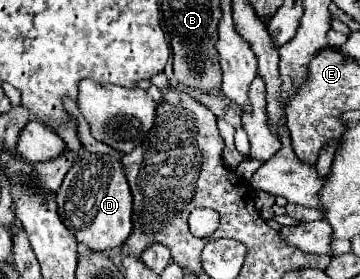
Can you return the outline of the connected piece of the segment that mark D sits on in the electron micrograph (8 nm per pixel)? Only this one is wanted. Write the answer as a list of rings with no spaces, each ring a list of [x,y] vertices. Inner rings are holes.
[[[82,153],[66,173],[58,189],[58,215],[74,233],[78,243],[92,251],[106,251],[124,245],[132,231],[132,195],[120,159],[98,153]]]

